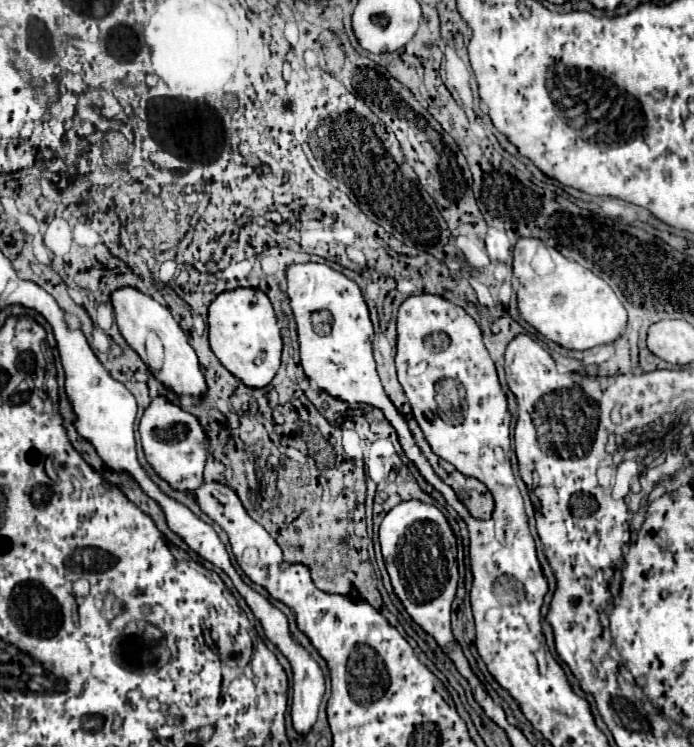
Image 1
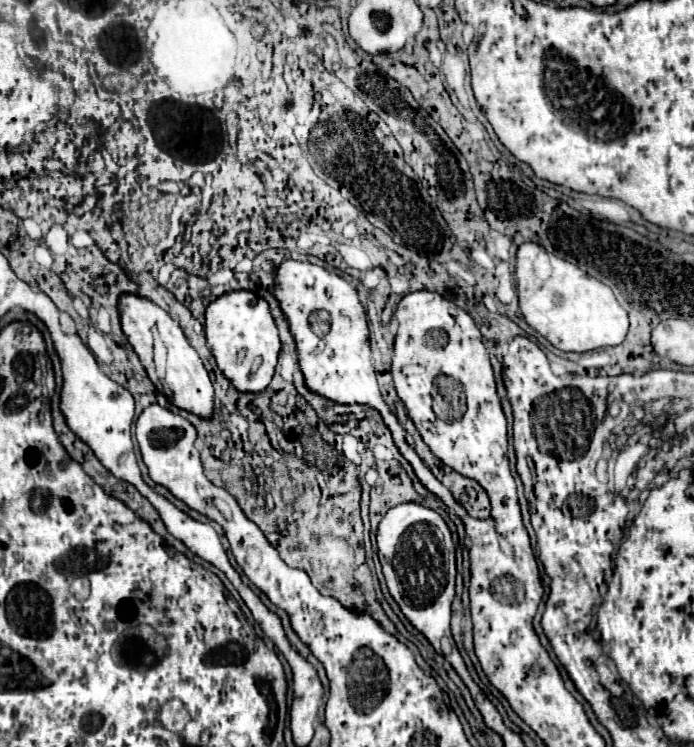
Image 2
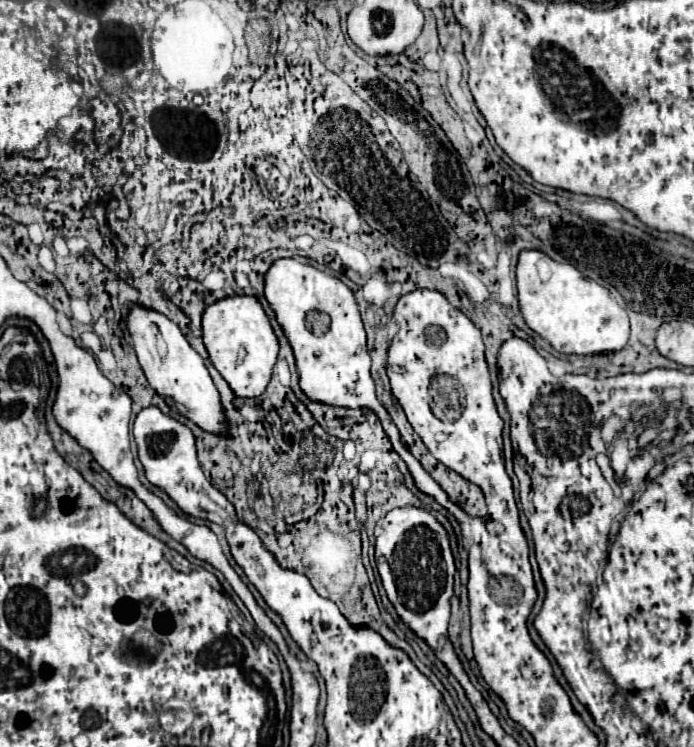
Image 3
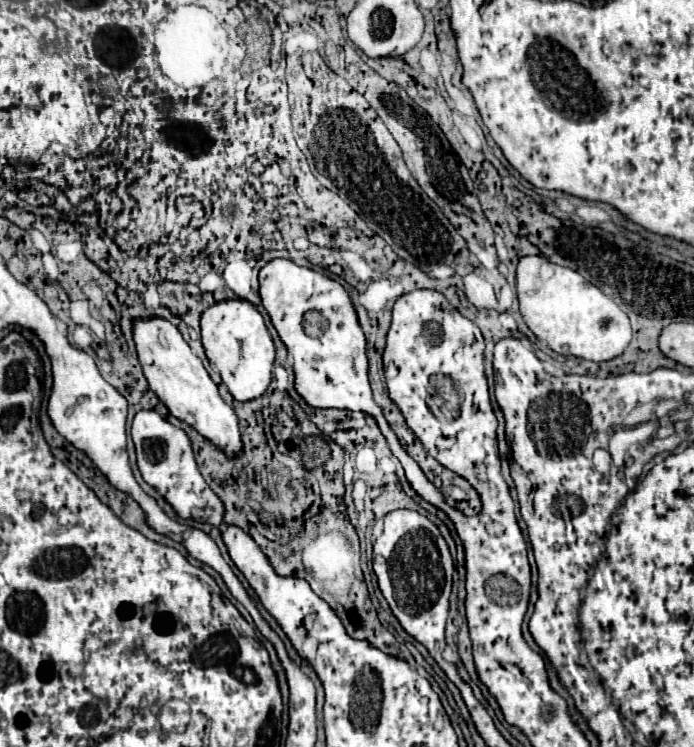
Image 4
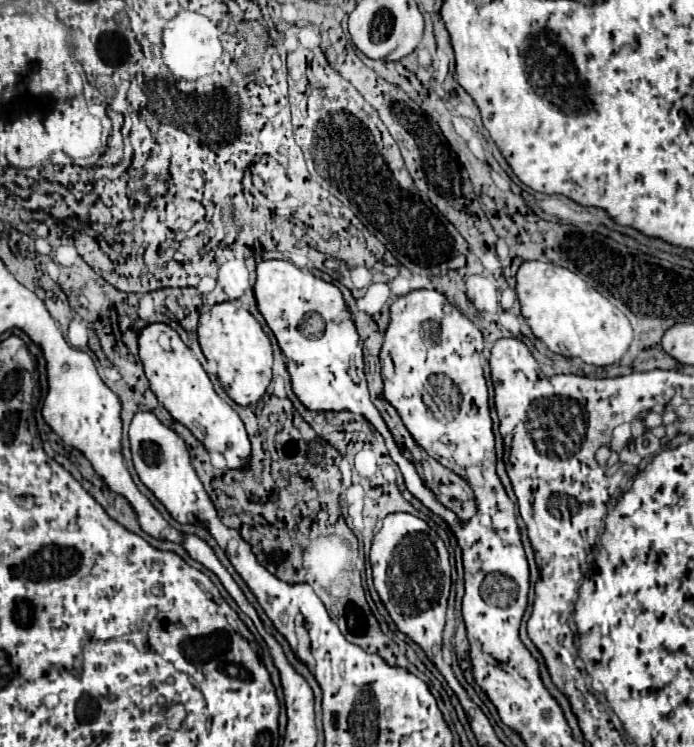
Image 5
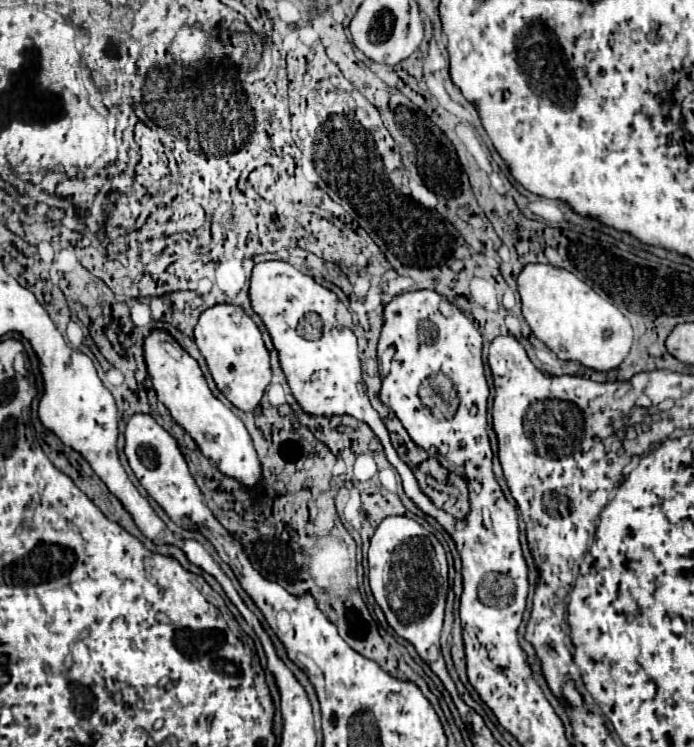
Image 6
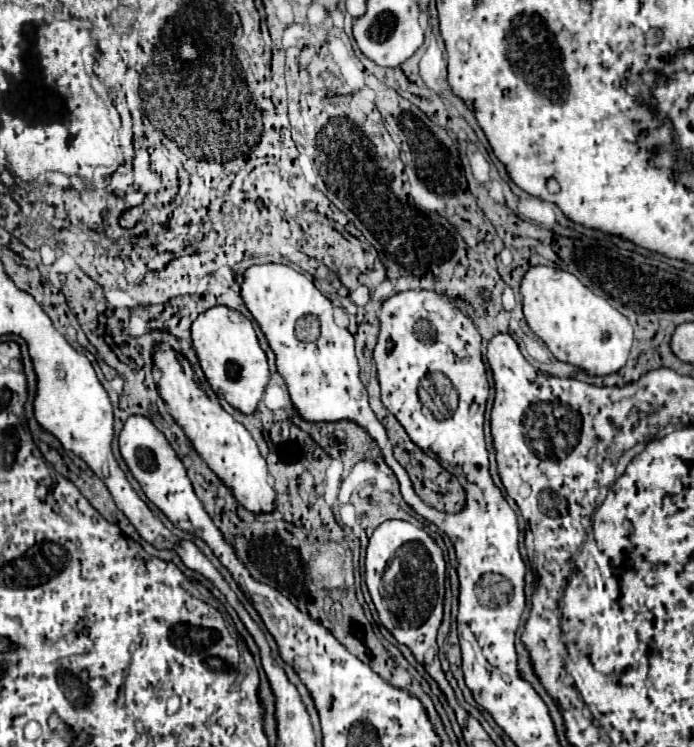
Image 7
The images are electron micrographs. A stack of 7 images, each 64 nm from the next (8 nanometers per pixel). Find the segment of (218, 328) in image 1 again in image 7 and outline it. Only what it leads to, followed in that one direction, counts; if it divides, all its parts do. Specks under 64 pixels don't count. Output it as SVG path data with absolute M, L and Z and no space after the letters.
M214 306L202 312L192 324L192 342L214 392L236 410L252 414L270 380L268 358L258 344L252 322L238 310L228 306Z

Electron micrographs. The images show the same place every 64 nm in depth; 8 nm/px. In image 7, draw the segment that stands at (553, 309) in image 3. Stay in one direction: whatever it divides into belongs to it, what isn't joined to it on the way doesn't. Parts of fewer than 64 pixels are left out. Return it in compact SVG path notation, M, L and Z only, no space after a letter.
M532 266L520 282L520 294L524 298L522 300L524 316L526 316L530 330L546 342L546 346L558 360L574 364L592 376L606 376L606 374L618 372L626 364L630 346L632 346L630 322L616 308L612 308L604 298L600 298L592 290L588 290L574 274L552 268L552 266Z

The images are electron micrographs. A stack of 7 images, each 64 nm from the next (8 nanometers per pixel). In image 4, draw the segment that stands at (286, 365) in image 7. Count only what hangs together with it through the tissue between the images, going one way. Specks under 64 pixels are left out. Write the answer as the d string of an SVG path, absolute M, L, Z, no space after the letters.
M272 260L260 270L260 296L262 304L270 316L302 316L302 360L294 360L296 390L312 408L340 408L340 410L362 410L376 418L382 434L386 436L392 454L402 462L406 478L412 488L436 508L442 508L456 528L502 528L502 524L482 524L482 514L462 516L462 512L452 512L438 488L424 476L420 466L406 454L400 446L394 430L386 422L382 408L372 398L372 388L368 382L368 358L366 358L366 338L360 330L360 322L352 300L344 286L322 272L306 266L298 266L292 260Z

